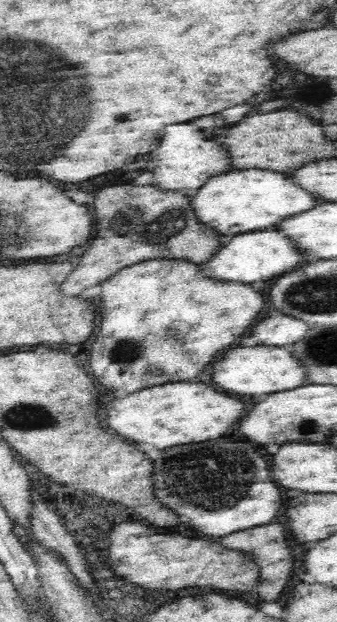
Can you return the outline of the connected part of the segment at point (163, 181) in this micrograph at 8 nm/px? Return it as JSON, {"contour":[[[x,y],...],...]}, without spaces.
{"contour":[[[172,124],[164,126],[158,146],[144,156],[144,166],[140,168],[140,172],[152,174],[152,189],[162,193],[178,192],[190,197],[202,182],[206,182],[206,178],[210,178],[210,175],[228,171],[226,158],[226,150],[216,142],[206,140],[200,128],[192,124]]]}

